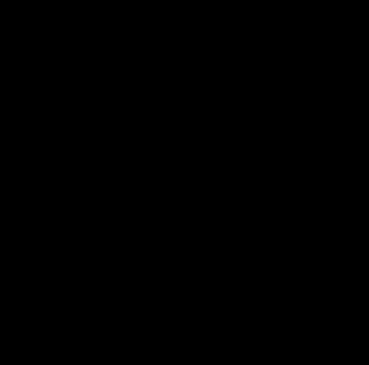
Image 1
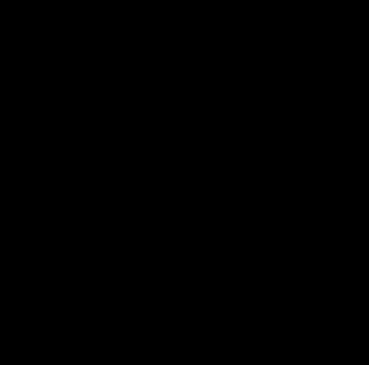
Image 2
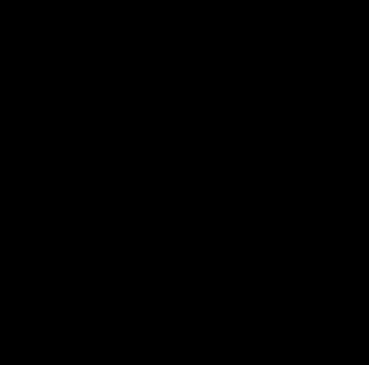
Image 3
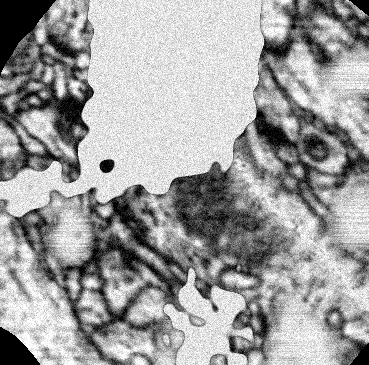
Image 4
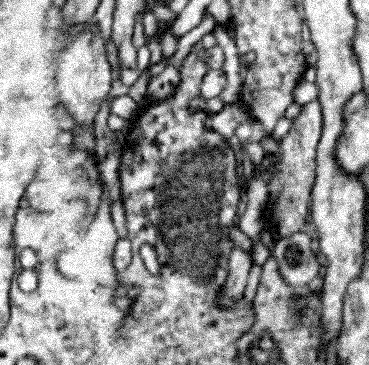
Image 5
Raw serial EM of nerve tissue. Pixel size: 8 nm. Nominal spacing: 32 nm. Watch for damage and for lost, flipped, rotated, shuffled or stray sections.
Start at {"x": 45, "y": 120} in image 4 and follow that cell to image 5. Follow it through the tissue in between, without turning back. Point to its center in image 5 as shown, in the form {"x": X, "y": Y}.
{"x": 130, "y": 5}

